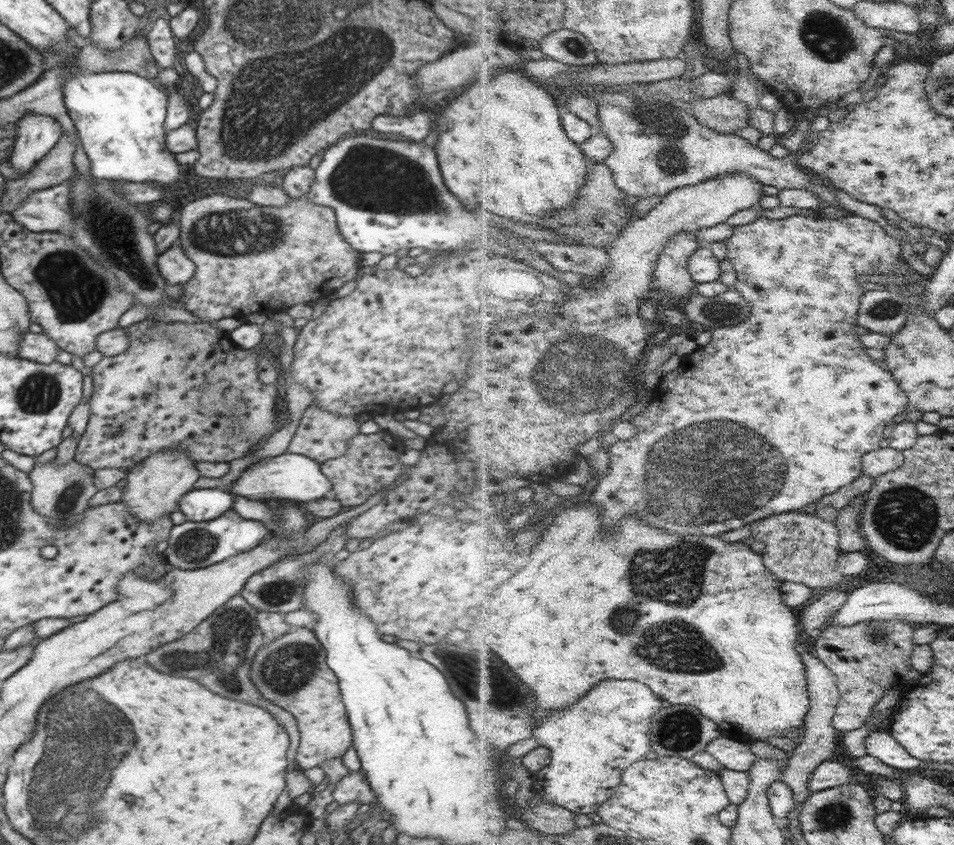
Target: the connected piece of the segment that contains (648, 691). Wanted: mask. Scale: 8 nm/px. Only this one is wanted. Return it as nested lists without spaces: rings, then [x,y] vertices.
[[[606,680],[580,699],[578,704],[552,712],[535,730],[537,742],[550,748],[553,754],[553,761],[538,774],[540,778],[536,778],[536,790],[541,798],[561,804],[577,814],[598,813],[599,808],[620,791],[626,770],[655,750],[652,721],[662,711],[663,699],[644,682]]]

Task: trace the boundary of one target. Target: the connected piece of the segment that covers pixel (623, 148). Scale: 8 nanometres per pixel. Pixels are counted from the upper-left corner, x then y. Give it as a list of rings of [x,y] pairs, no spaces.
[[[628,92],[604,93],[599,98],[601,128],[613,140],[615,149],[610,159],[605,161],[612,172],[616,184],[628,194],[633,201],[646,200],[652,196],[666,198],[676,189],[682,189],[690,185],[700,185],[704,181],[716,179],[718,176],[730,175],[730,173],[746,172],[758,179],[764,185],[778,186],[781,191],[798,188],[810,190],[820,194],[820,198],[827,204],[836,202],[837,194],[830,184],[824,188],[817,186],[817,180],[806,174],[806,169],[796,164],[794,156],[786,158],[774,158],[769,151],[762,150],[757,145],[752,145],[750,140],[735,134],[722,134],[709,125],[702,124],[697,115],[688,106],[676,103],[669,98],[639,99],[629,95]]]

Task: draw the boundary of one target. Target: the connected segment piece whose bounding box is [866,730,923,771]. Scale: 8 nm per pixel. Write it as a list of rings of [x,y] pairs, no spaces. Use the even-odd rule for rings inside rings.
[[[874,730],[866,739],[868,753],[876,756],[879,760],[889,766],[902,771],[913,770],[922,766],[923,760],[916,758],[890,731]]]

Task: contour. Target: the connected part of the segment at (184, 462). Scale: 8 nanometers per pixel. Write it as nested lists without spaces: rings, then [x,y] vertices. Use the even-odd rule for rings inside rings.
[[[164,449],[128,470],[126,486],[120,501],[127,504],[127,511],[142,522],[154,522],[164,515],[179,510],[179,500],[194,489],[200,478],[199,470],[192,460],[180,449]]]

